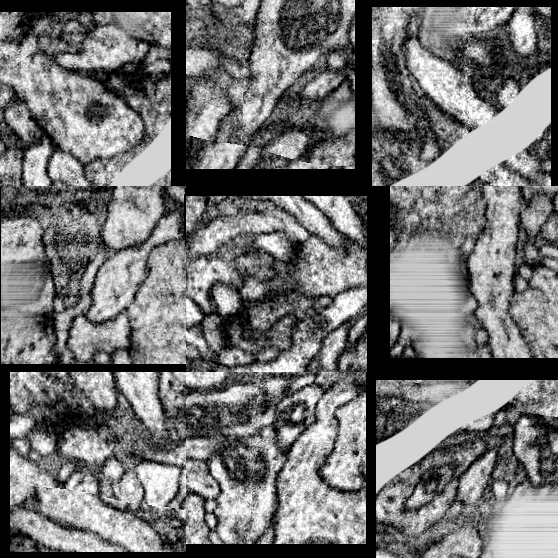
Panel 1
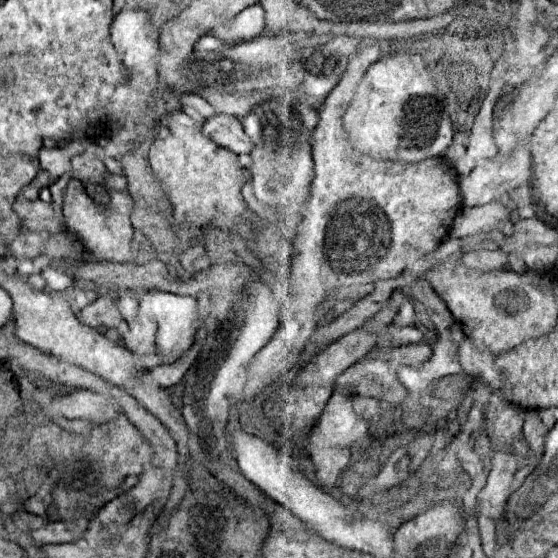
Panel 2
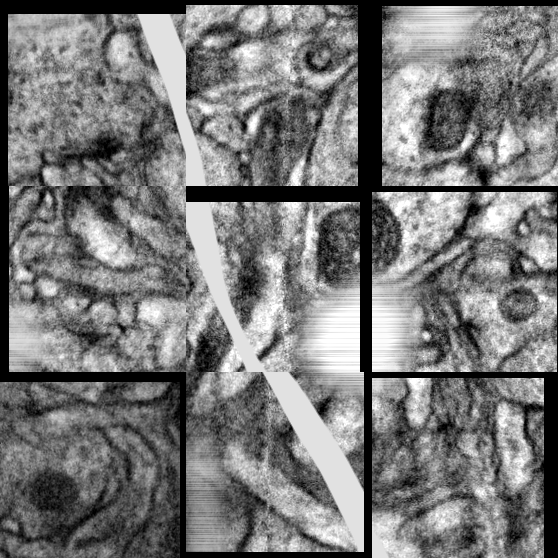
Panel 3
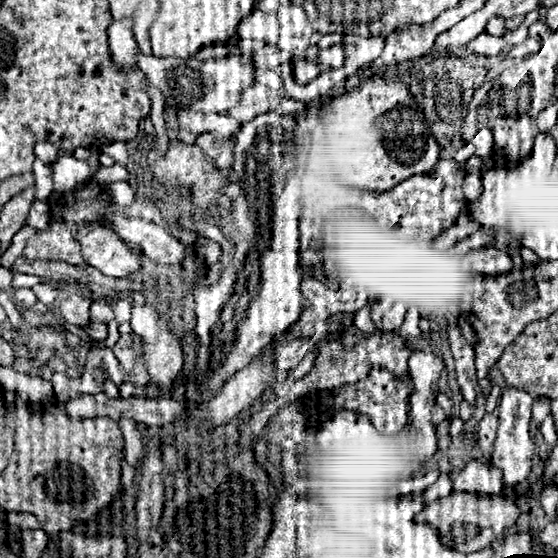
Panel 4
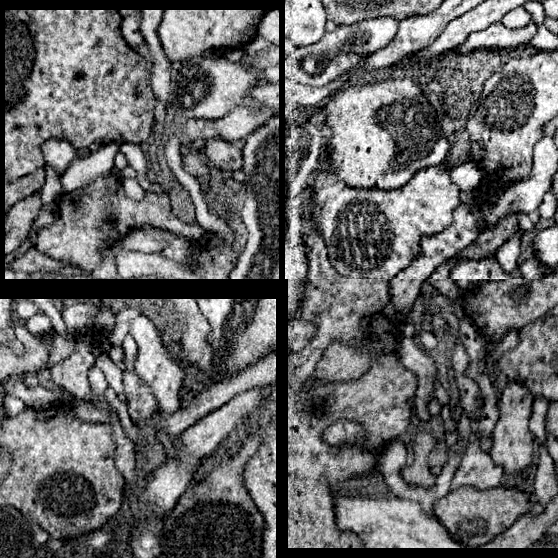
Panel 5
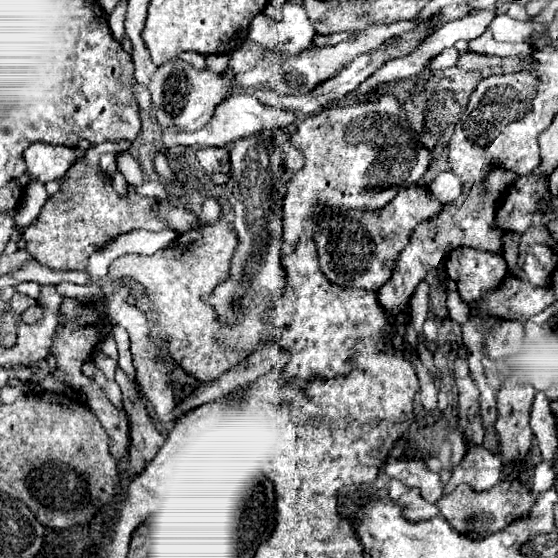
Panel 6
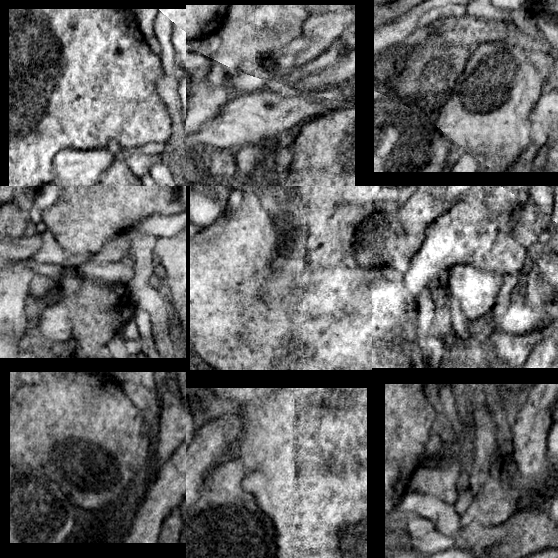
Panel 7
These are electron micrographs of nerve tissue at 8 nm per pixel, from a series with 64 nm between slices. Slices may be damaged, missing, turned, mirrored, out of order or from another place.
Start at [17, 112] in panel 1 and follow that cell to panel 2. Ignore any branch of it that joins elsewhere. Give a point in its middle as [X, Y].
[443, 324]

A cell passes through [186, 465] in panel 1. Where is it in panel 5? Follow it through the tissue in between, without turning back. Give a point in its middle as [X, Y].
[227, 156]

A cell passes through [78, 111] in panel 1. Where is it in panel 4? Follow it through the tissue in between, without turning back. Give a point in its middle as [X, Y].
[498, 309]

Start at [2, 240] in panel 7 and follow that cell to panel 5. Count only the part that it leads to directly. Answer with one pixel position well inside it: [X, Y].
[33, 261]

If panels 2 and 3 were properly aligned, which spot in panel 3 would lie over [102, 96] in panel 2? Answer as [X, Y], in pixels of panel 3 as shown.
[98, 114]

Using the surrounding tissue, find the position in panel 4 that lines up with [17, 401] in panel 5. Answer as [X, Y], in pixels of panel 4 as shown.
[14, 391]

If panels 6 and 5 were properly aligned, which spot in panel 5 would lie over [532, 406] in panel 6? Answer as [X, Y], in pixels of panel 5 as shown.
[531, 407]

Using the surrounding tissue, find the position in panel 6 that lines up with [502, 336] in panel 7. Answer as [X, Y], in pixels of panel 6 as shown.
[498, 320]

